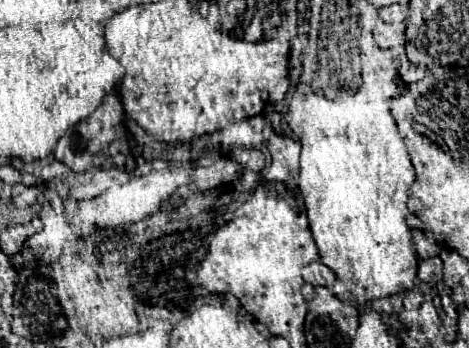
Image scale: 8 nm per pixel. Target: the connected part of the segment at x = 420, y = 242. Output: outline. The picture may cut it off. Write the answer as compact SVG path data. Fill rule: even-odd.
M414 231L412 241L414 241L416 253L420 259L428 259L428 257L434 257L440 253L440 245L428 231Z

